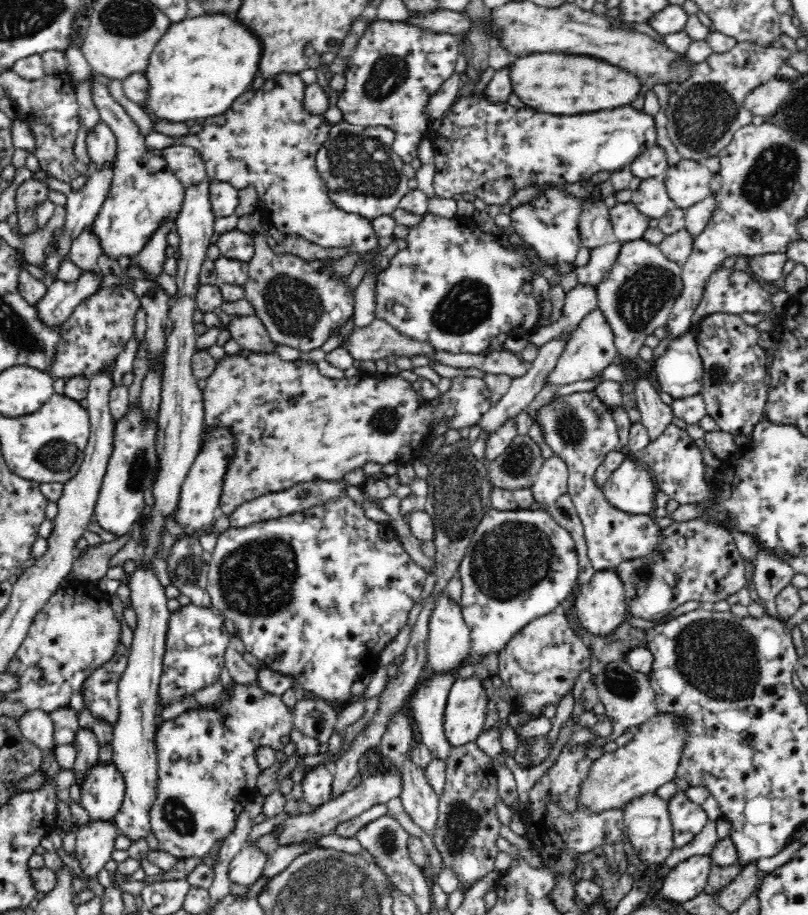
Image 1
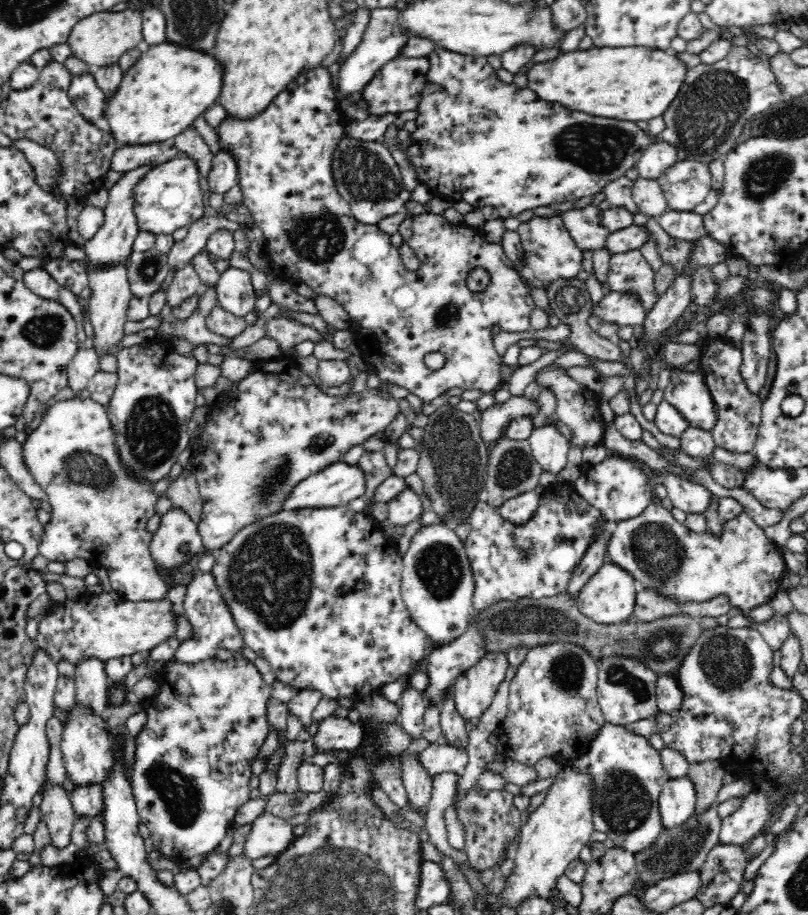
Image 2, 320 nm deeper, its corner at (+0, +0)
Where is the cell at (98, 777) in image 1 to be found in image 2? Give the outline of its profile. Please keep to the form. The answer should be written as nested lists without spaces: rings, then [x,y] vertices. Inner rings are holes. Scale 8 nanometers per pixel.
[[[74,702],[68,710],[64,721],[64,730],[60,742],[64,766],[73,784],[101,784],[106,778],[106,772],[112,768],[112,741],[105,726],[105,719],[98,716],[85,704]]]

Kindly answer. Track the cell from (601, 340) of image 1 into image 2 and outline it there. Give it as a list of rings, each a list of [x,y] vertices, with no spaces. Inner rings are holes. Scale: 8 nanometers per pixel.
[[[512,396],[510,400],[494,404],[481,412],[479,422],[480,437],[489,450],[500,440],[504,439],[503,432],[512,420],[520,416],[537,417],[539,406],[526,400],[524,396]]]

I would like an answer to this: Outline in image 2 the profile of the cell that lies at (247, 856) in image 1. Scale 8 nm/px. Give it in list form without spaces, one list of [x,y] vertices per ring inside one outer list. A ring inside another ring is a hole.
[[[264,811],[251,824],[243,854],[251,859],[276,856],[286,850],[294,838],[292,825],[286,819]]]

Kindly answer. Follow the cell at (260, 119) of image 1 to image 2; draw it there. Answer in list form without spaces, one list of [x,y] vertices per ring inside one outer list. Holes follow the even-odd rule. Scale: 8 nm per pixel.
[[[322,64],[317,65],[313,70],[306,72],[302,76],[298,76],[287,87],[275,96],[275,99],[258,115],[248,120],[224,119],[218,129],[220,136],[221,149],[227,149],[236,159],[238,167],[239,185],[242,187],[244,195],[244,204],[248,207],[248,211],[252,213],[255,224],[262,230],[266,240],[264,254],[268,262],[267,266],[277,278],[291,278],[294,282],[306,283],[313,292],[313,296],[324,295],[330,299],[334,299],[338,305],[344,308],[350,317],[350,330],[360,342],[360,350],[362,358],[368,370],[372,370],[380,380],[378,391],[380,393],[388,393],[392,396],[390,389],[393,384],[400,388],[405,388],[408,393],[416,395],[423,405],[428,405],[435,398],[443,395],[450,388],[464,388],[465,390],[482,390],[482,392],[490,393],[503,386],[503,378],[506,373],[501,356],[496,353],[494,344],[492,343],[492,325],[498,324],[504,332],[526,332],[530,330],[530,314],[536,308],[533,301],[531,291],[524,281],[520,279],[520,275],[516,273],[516,269],[512,267],[511,260],[504,254],[502,245],[490,244],[481,233],[481,229],[471,227],[468,224],[460,223],[454,225],[448,223],[441,214],[432,214],[430,212],[417,214],[413,217],[412,235],[404,241],[416,254],[420,265],[417,270],[408,270],[404,267],[398,249],[390,242],[390,235],[380,230],[378,225],[364,224],[356,220],[352,214],[350,206],[340,197],[336,181],[332,170],[333,152],[336,150],[337,144],[344,135],[344,116],[339,108],[339,102],[334,89],[332,76],[328,67]],[[476,266],[485,268],[490,274],[490,283],[482,292],[472,292],[466,286],[466,276],[470,270],[474,270]],[[428,352],[440,352],[445,357],[444,365],[438,370],[431,370],[424,363],[424,356]]]

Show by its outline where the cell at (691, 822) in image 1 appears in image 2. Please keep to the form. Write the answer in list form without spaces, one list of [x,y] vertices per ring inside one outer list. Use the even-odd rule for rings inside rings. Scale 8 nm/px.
[[[686,776],[670,778],[659,794],[659,813],[664,828],[682,826],[696,808],[696,787]]]

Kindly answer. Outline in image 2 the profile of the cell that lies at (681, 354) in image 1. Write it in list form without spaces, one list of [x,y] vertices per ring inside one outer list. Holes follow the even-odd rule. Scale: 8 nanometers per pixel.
[[[672,368],[664,400],[687,420],[689,428],[711,432],[718,422],[718,409],[701,373]]]

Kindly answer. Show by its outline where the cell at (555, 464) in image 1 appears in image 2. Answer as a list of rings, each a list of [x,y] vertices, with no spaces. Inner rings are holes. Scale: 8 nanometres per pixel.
[[[545,425],[531,433],[529,437],[532,455],[546,472],[556,475],[566,466],[569,441],[554,425]]]

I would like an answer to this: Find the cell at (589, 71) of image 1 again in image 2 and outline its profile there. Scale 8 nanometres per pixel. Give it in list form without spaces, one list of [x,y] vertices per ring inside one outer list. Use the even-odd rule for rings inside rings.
[[[593,46],[584,51],[561,54],[552,62],[533,65],[527,73],[527,86],[542,100],[559,102],[570,110],[602,118],[648,122],[666,112],[678,96],[688,70],[690,67],[670,48],[664,51],[642,46]]]

